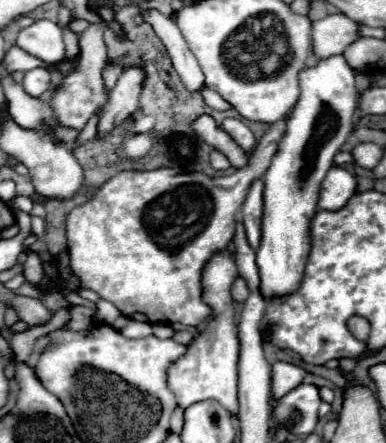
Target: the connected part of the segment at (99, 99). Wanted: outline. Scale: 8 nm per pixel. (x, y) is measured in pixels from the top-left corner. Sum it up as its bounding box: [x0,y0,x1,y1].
[50,22,108,130]

